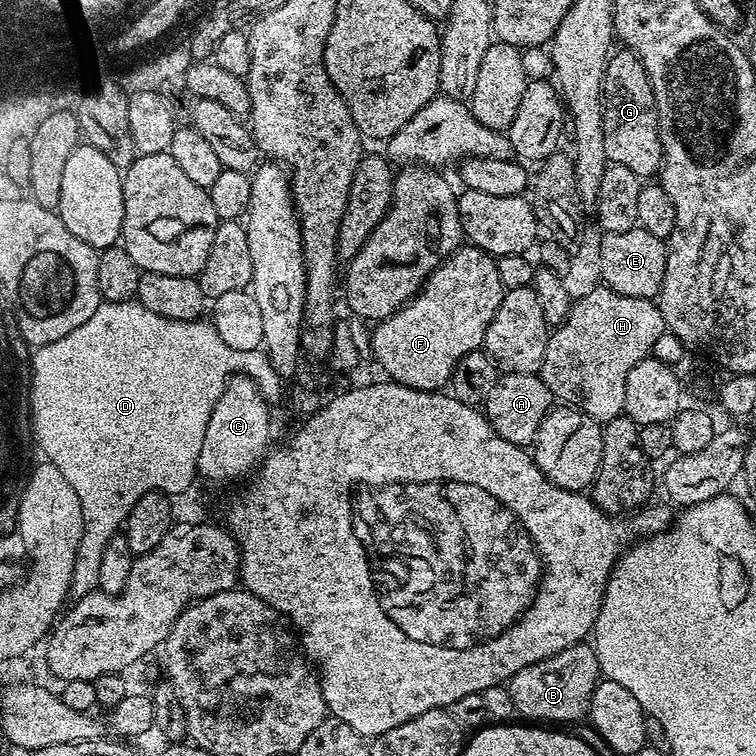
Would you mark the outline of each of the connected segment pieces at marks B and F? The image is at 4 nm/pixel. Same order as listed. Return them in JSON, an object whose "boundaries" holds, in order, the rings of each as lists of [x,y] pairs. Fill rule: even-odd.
{"boundaries":[[[[581,642],[542,662],[534,662],[534,666],[518,670],[518,674],[514,674],[506,686],[510,690],[510,698],[514,698],[517,713],[521,717],[524,715],[525,721],[572,726],[587,717],[590,698],[594,694],[596,683],[601,679],[596,651],[591,643]]],[[[461,246],[428,275],[420,291],[407,304],[371,329],[370,356],[380,363],[389,381],[427,392],[443,389],[451,381],[454,366],[466,354],[483,349],[486,326],[490,326],[490,318],[494,318],[494,310],[498,310],[505,291],[502,278],[498,278],[496,257],[480,248]]]]}

